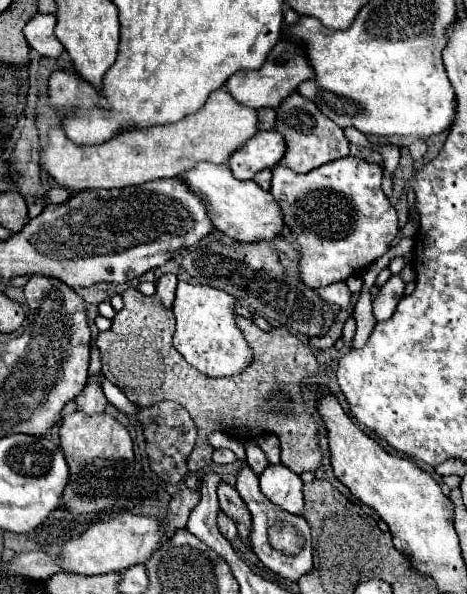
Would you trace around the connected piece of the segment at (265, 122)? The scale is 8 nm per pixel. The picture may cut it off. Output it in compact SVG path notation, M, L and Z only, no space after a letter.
M257 109L257 119L259 119L259 129L273 129L275 125L275 111L273 109Z

